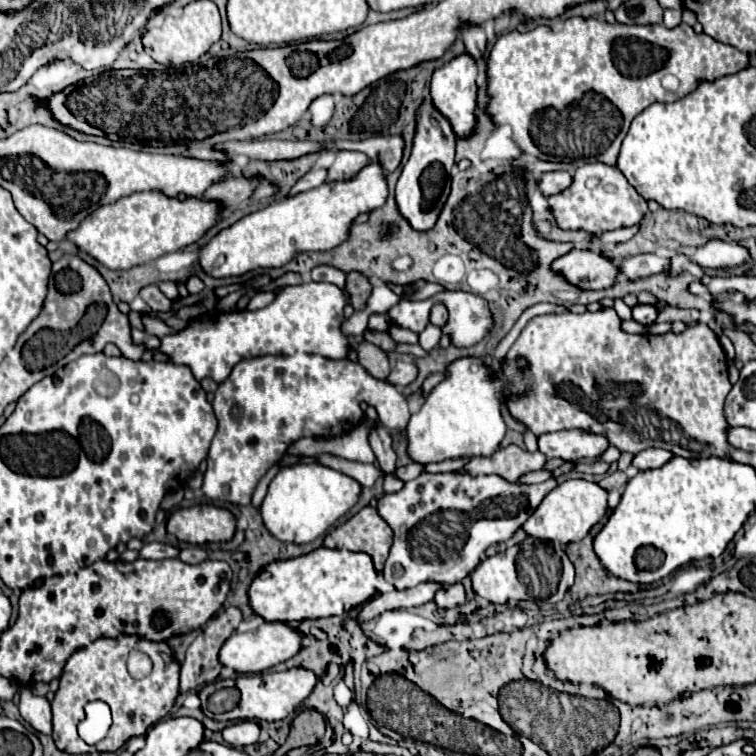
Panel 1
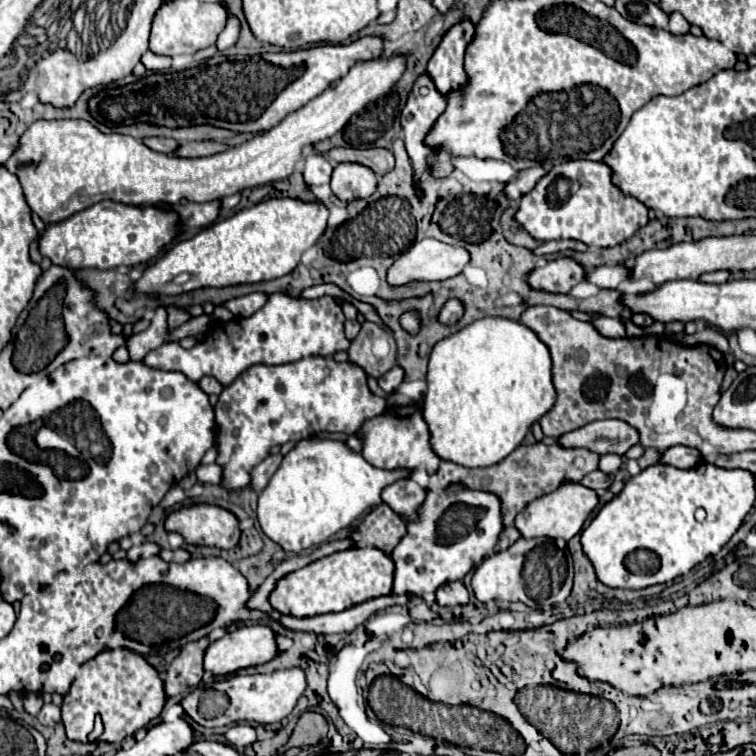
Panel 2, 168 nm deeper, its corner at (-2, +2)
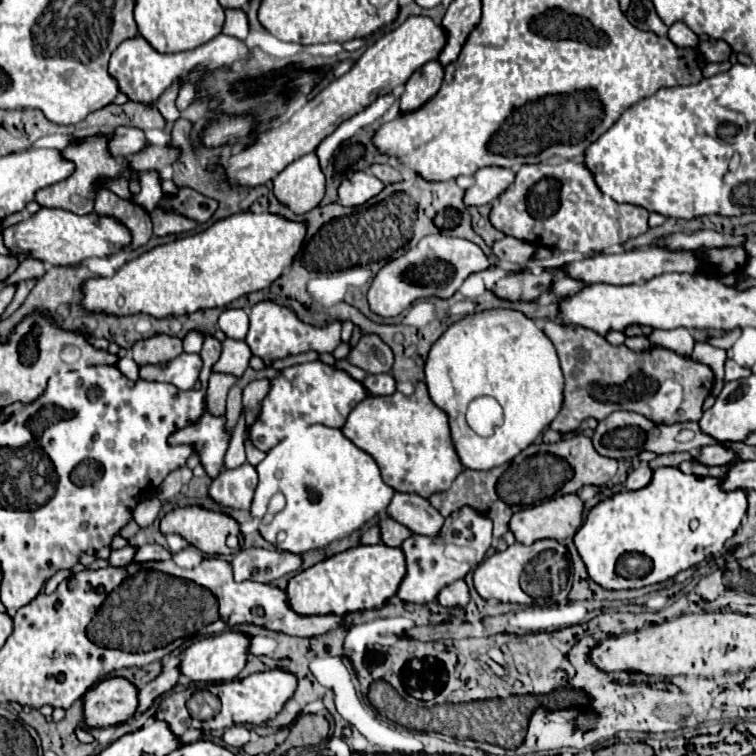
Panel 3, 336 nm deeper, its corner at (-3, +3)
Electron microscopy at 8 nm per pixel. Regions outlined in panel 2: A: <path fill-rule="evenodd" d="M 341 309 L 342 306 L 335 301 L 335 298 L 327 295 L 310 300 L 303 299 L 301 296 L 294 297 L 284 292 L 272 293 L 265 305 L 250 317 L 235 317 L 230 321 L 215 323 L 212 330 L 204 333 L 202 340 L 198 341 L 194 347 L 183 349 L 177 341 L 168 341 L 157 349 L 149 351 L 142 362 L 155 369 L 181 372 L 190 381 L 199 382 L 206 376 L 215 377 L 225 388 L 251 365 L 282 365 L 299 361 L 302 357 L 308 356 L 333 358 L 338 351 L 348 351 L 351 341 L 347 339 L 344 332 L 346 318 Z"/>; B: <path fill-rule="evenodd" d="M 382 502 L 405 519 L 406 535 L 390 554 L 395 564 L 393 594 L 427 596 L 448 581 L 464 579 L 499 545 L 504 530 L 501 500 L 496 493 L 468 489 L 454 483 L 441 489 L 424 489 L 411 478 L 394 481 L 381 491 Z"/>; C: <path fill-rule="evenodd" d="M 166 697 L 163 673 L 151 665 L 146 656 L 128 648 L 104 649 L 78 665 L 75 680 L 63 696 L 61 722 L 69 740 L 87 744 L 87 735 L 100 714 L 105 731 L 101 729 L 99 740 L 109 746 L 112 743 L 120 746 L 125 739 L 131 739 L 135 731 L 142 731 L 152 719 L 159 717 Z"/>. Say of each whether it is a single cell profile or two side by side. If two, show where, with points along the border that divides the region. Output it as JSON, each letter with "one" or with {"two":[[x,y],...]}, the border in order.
{"A":"one","B":{"two":[[426,489],[423,502],[419,506],[415,518],[405,519]]},"C":"one"}

